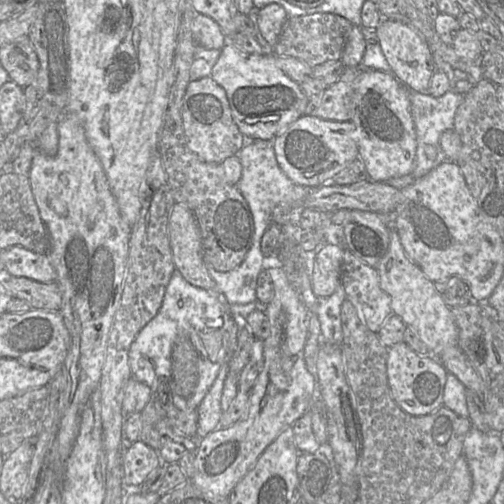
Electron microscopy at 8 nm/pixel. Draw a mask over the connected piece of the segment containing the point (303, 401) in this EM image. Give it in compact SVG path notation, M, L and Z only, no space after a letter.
M282 267L266 269L272 279L274 296L265 305L270 335L264 340L264 364L261 372L249 393L249 405L245 416L236 424L225 429L216 429L198 441L194 453L194 474L188 482L209 496L228 498L236 484L255 466L264 450L296 420L310 411L312 396L318 385L317 377L306 367L304 347L307 339L308 324L311 312L306 308L300 296L291 286L287 272Z

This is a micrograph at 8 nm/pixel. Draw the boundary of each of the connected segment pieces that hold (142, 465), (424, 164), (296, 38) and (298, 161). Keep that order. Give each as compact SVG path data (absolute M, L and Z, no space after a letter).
M139 441L129 443L126 447L123 457L123 482L128 487L139 487L147 476L154 470L159 468L162 464L166 464L162 461L159 453L153 448L147 446L145 443Z
M401 81L401 83L406 87L413 106L417 149L415 168L412 174L395 178L389 182L386 182L397 189L403 189L411 185L416 179L424 177L437 166L447 161L447 157L440 144L440 137L446 130L453 129L457 108L464 99L464 94L455 93L452 91L448 91L440 97L433 97L427 93L421 93L413 90L403 81Z
M314 13L289 17L276 44L273 46L273 54L297 58L311 68L330 60L341 60L353 26L346 18L333 13Z
M304 114L284 129L273 143L281 170L294 183L308 188L331 183L340 171L359 158L351 121L331 121Z

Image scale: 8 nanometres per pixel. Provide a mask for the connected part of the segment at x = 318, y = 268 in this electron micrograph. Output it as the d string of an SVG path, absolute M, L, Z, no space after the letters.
M326 244L317 253L311 276L312 290L316 297L331 296L341 286L344 250Z

